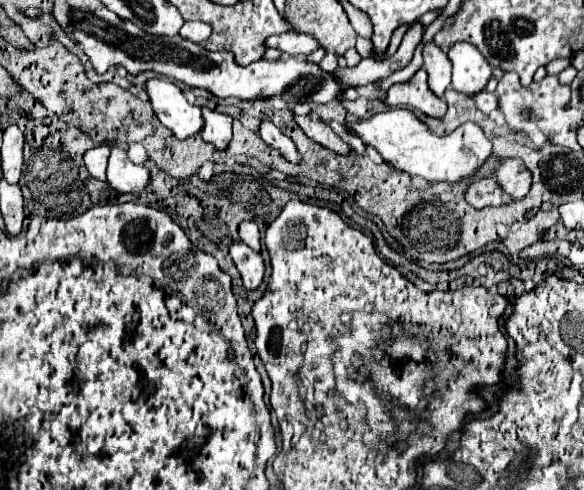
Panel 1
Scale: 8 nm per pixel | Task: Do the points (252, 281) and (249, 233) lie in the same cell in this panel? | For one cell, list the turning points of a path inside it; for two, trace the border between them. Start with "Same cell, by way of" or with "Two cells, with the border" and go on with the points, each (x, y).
Two cells, with the border (239, 241), (242, 241), (242, 243), (248, 245), (250, 249), (253, 249), (254, 251), (256, 251), (256, 253), (260, 254)

